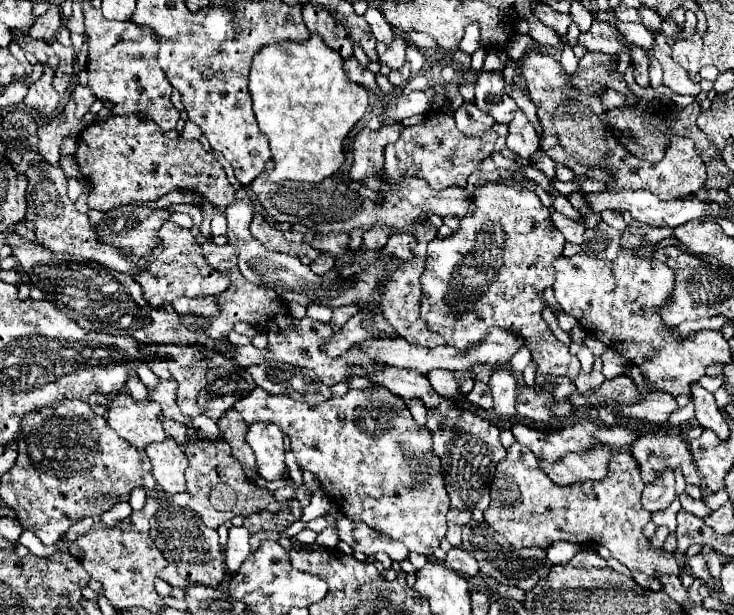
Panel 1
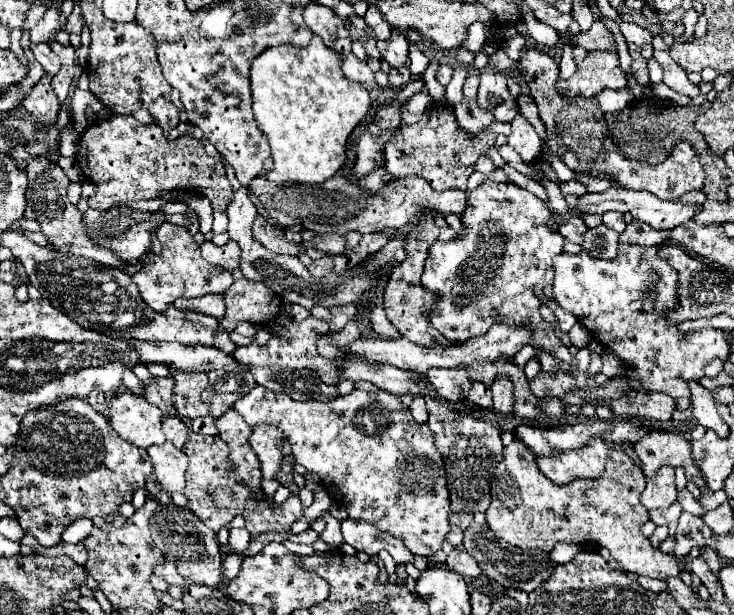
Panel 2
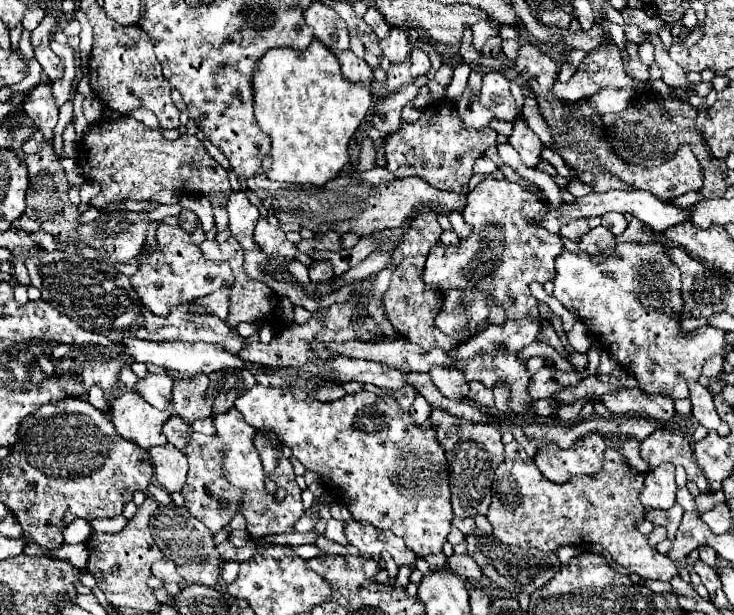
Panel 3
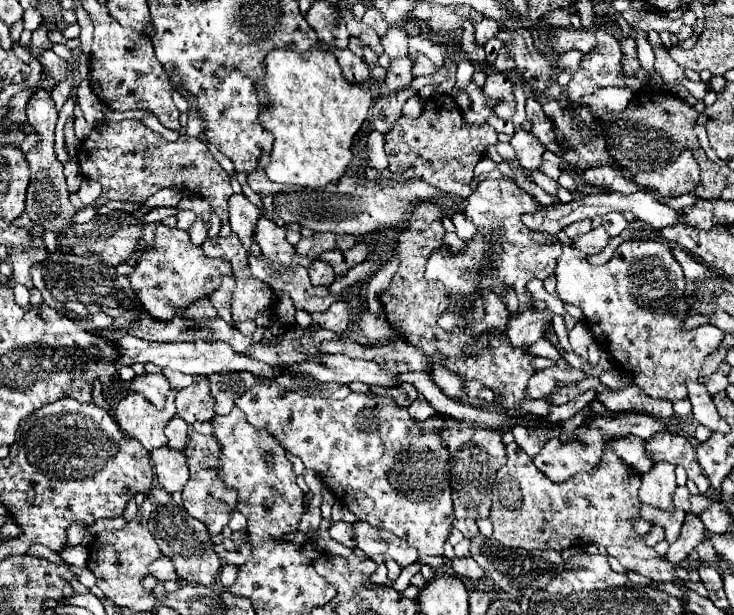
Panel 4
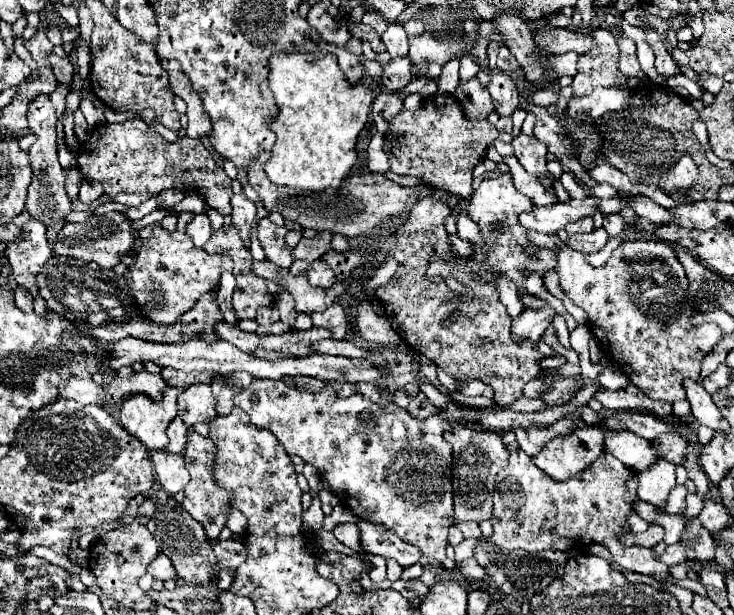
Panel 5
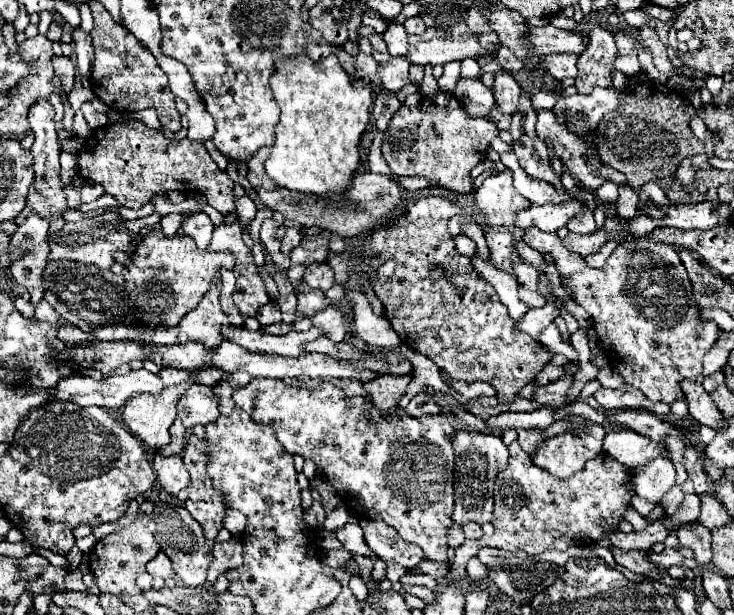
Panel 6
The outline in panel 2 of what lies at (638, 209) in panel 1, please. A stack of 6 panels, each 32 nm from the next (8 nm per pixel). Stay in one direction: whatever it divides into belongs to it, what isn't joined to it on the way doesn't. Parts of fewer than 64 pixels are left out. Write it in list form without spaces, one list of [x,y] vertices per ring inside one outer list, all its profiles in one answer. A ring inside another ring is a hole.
[[[610,188],[602,194],[584,194],[582,198],[578,198],[578,204],[572,206],[570,212],[562,214],[562,218],[572,218],[572,216],[584,216],[584,214],[604,214],[604,212],[630,212],[632,218],[650,224],[654,230],[670,230],[674,226],[680,226],[684,222],[688,222],[696,212],[698,206],[696,204],[680,204],[680,202],[668,202],[668,200],[660,200],[656,196],[652,196],[650,192],[640,192],[640,190],[624,190],[624,188]]]

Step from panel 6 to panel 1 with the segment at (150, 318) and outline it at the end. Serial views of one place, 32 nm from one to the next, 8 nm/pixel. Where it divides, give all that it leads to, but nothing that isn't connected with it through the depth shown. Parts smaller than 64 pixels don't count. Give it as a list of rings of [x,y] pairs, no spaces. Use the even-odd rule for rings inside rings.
[[[164,222],[158,230],[158,236],[162,240],[162,254],[152,258],[152,266],[144,268],[140,274],[134,276],[134,280],[142,286],[142,294],[146,302],[152,308],[162,308],[164,302],[172,302],[178,296],[186,298],[198,298],[198,296],[218,296],[220,292],[228,290],[228,276],[214,272],[214,268],[204,260],[200,244],[194,240],[190,230],[176,226],[172,222]]]

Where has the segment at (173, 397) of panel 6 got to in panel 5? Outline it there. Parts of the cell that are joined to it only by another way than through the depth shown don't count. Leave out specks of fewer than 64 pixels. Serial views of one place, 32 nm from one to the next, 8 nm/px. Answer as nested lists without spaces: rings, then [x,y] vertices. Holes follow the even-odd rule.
[[[168,386],[160,402],[146,398],[144,394],[130,396],[120,406],[122,426],[136,436],[148,450],[160,450],[168,444],[166,428],[176,418],[176,398],[184,388]]]

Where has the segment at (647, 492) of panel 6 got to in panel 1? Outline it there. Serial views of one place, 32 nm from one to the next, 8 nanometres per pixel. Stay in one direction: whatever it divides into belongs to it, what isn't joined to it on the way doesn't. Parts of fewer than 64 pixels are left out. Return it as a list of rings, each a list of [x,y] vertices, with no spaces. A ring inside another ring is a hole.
[[[664,470],[658,480],[650,482],[644,488],[644,492],[642,492],[642,506],[646,510],[662,510],[662,508],[668,508],[674,498],[676,498],[674,472],[672,470]]]

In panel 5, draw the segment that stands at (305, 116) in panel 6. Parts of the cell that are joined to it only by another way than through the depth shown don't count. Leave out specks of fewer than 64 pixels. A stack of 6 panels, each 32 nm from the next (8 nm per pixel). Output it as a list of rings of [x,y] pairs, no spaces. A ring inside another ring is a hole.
[[[274,54],[270,58],[270,90],[276,98],[280,114],[272,122],[276,134],[276,144],[272,148],[272,158],[264,164],[264,172],[274,184],[292,186],[310,192],[322,192],[326,188],[340,188],[356,164],[356,140],[368,122],[368,112],[372,106],[372,90],[368,84],[350,84],[346,74],[340,70],[334,54],[314,60],[310,54]]]

